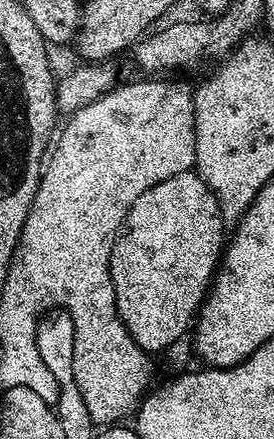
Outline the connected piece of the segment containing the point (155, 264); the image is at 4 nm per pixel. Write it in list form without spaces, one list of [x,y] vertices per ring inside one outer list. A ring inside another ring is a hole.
[[[195,170],[183,171],[174,177],[163,179],[162,182],[150,189],[146,189],[146,193],[142,193],[142,197],[138,197],[138,201],[134,201],[134,205],[128,210],[128,215],[124,219],[124,226],[120,234],[112,242],[110,273],[112,274],[112,288],[116,298],[118,317],[121,318],[122,324],[129,331],[130,337],[144,351],[149,353],[155,353],[155,351],[167,352],[169,347],[174,345],[176,341],[185,338],[189,334],[190,328],[193,326],[194,320],[206,298],[206,292],[211,288],[217,266],[222,259],[222,252],[226,246],[226,231],[224,235],[224,226],[226,226],[226,220],[224,214],[220,212],[220,206],[214,197],[214,193],[208,188],[206,181],[200,179]]]

